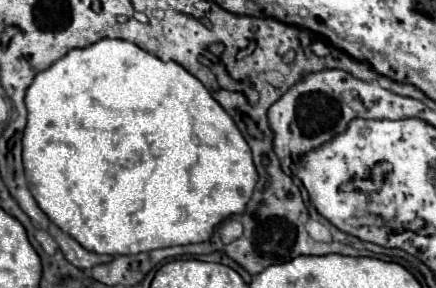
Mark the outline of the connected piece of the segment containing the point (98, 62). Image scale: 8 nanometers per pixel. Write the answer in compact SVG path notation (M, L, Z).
M100 39L98 43L92 43L88 47L68 51L62 59L58 59L34 77L34 81L26 89L24 103L28 109L28 123L22 137L22 161L30 193L40 209L48 215L48 219L56 223L64 233L74 237L88 251L106 255L136 255L162 247L208 241L218 223L244 211L258 181L258 173L252 163L252 153L246 139L242 137L234 119L220 107L218 101L214 101L208 89L182 65L174 61L160 61L158 57L146 53L134 43L122 39Z

